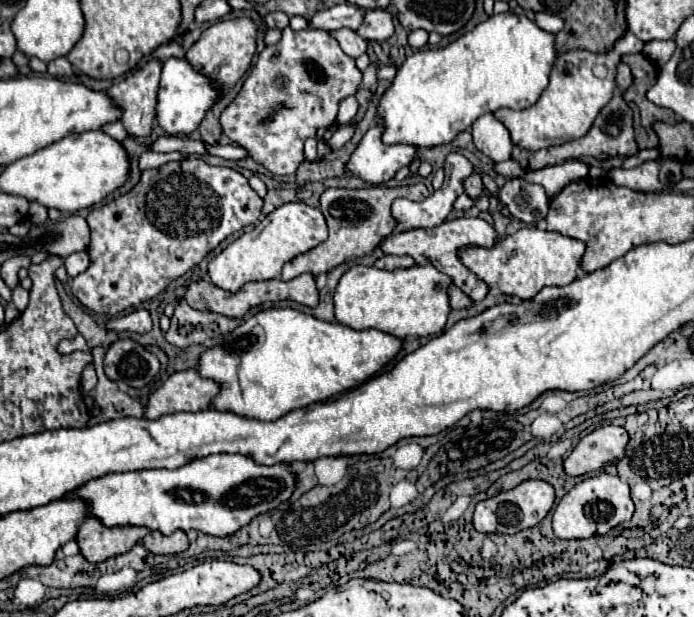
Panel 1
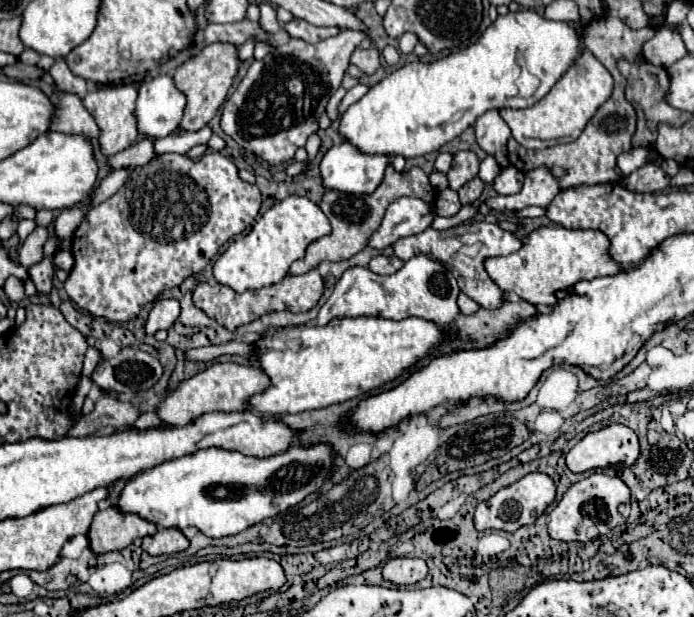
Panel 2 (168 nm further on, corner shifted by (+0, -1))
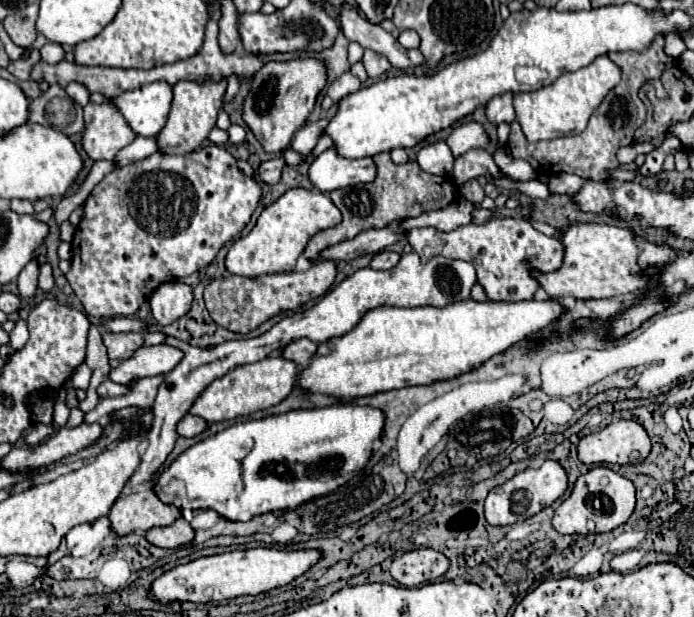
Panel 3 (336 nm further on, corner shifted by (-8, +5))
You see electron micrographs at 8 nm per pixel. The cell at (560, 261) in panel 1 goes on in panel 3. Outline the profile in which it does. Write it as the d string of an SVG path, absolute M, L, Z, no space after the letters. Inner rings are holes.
M570 224L566 230L562 230L560 242L564 246L564 262L556 272L540 272L538 268L530 268L530 276L538 280L554 300L568 296L576 300L590 300L630 294L650 282L650 278L640 276L642 268L648 264L666 264L670 254L674 254L674 250L664 244L648 242L634 236L626 228L608 224Z

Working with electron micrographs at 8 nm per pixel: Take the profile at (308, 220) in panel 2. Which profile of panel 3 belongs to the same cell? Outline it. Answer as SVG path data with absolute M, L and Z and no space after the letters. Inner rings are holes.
M306 188L286 190L274 204L262 210L252 232L238 238L230 246L226 254L226 270L238 276L264 276L264 274L292 272L308 240L316 232L340 224L340 220L342 220L340 210L332 204L330 196Z

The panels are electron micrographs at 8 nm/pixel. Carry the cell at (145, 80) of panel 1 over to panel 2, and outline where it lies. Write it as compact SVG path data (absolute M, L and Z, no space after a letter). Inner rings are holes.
M118 84L118 86L104 86L102 90L96 90L94 86L88 88L84 102L84 108L92 114L92 118L96 120L100 134L98 134L98 144L102 154L112 156L120 150L126 150L128 146L132 146L138 140L138 130L136 130L136 118L132 118L132 106L136 102L136 84Z

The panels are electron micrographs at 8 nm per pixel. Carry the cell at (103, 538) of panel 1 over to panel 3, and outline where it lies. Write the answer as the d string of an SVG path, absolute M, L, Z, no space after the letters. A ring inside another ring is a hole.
M152 488L118 496L108 514L110 526L118 536L126 536L136 530L150 530L156 526L170 526L178 516L180 510L176 506L162 504Z

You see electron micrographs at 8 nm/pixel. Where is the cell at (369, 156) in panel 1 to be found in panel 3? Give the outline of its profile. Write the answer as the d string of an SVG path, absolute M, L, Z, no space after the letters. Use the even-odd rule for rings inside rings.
M328 148L310 164L308 174L316 190L332 192L372 182L376 178L376 164L372 158L344 160L344 156L336 156L336 148Z

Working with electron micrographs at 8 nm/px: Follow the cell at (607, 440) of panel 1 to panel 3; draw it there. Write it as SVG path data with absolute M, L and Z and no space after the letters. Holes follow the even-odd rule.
M618 420L602 428L600 432L588 434L578 442L578 458L584 464L640 464L650 452L650 438L646 430L634 420Z

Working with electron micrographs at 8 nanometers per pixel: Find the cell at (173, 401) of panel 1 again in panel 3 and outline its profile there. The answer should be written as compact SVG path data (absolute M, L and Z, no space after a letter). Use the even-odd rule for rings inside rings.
M268 356L260 362L242 364L242 366L232 368L222 378L216 378L212 384L208 384L208 388L194 400L194 404L188 412L192 416L200 416L208 424L212 424L212 422L246 416L256 410L266 410L266 408L282 402L292 392L296 376L298 376L296 364L290 360L284 360L280 356Z

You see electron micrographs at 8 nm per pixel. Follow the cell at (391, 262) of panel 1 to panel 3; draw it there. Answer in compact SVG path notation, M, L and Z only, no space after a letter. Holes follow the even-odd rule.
M382 250L382 252L378 252L374 256L374 260L370 262L370 266L374 270L390 270L390 268L394 268L398 264L398 260L400 260L400 254L396 254L392 250Z

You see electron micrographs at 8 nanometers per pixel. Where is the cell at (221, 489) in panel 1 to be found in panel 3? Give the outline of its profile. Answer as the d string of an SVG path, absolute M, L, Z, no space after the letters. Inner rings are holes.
M356 404L294 410L262 420L240 422L184 450L158 474L154 492L164 504L174 504L180 510L214 510L230 522L248 522L272 510L298 508L308 500L336 490L360 472L370 460L372 444L380 436L382 424L384 416L380 410Z

